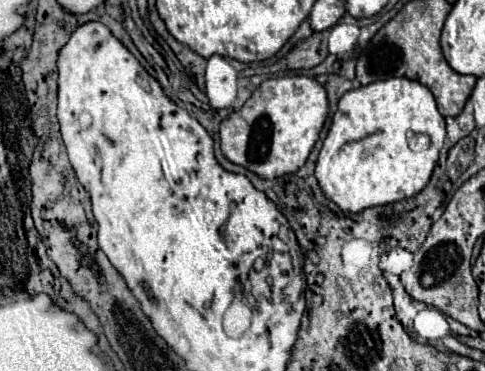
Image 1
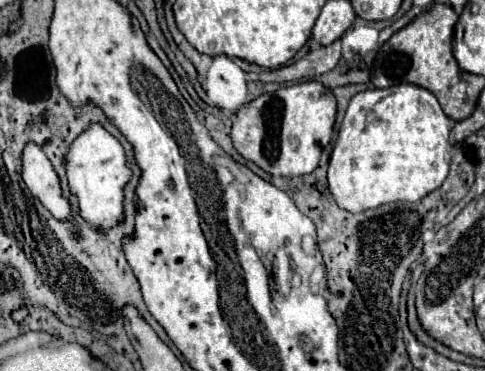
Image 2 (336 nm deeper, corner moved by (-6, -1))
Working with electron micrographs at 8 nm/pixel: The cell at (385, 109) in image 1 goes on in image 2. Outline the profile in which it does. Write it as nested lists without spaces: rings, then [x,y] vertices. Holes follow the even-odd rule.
[[[400,83],[388,89],[366,89],[356,93],[348,103],[328,165],[328,183],[336,203],[350,213],[360,213],[386,203],[396,201],[412,203],[426,197],[428,193],[438,189],[448,175],[450,167],[448,144],[454,146],[462,143],[453,139],[452,129],[456,123],[458,122],[446,117],[436,97],[418,85]]]

